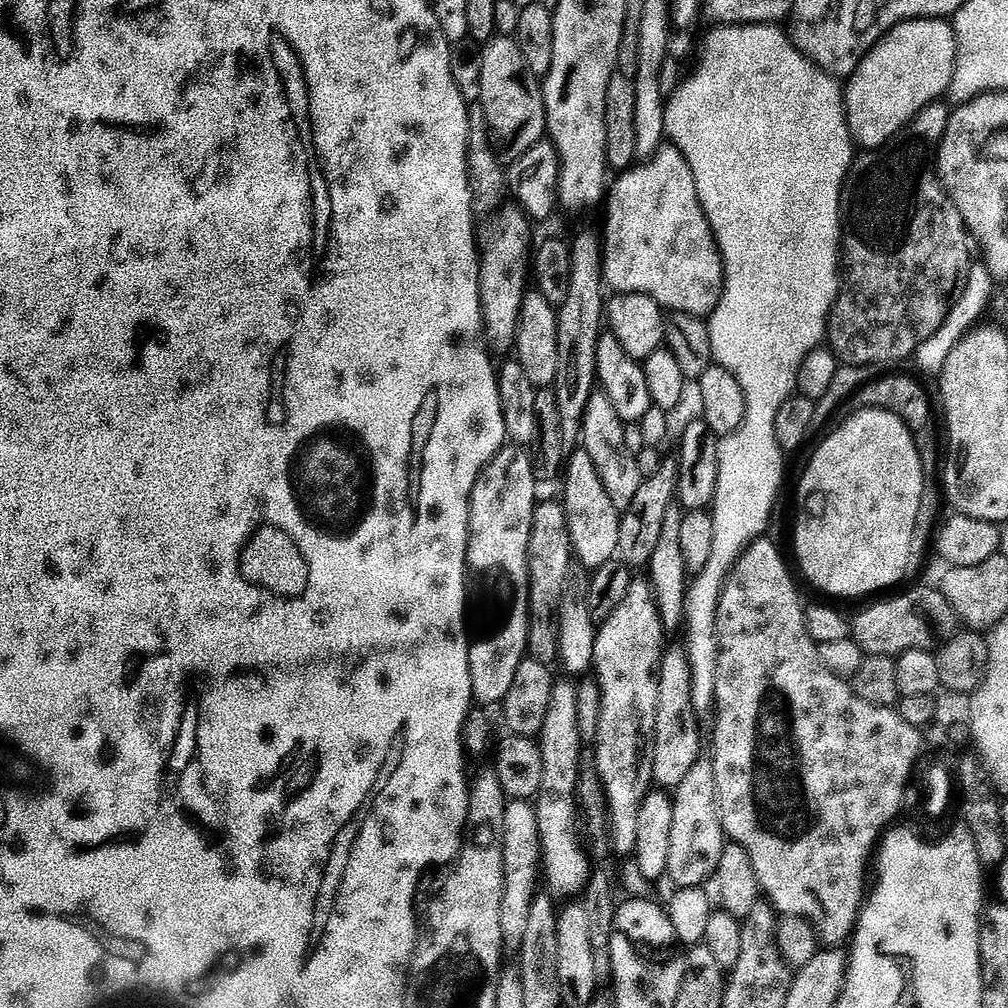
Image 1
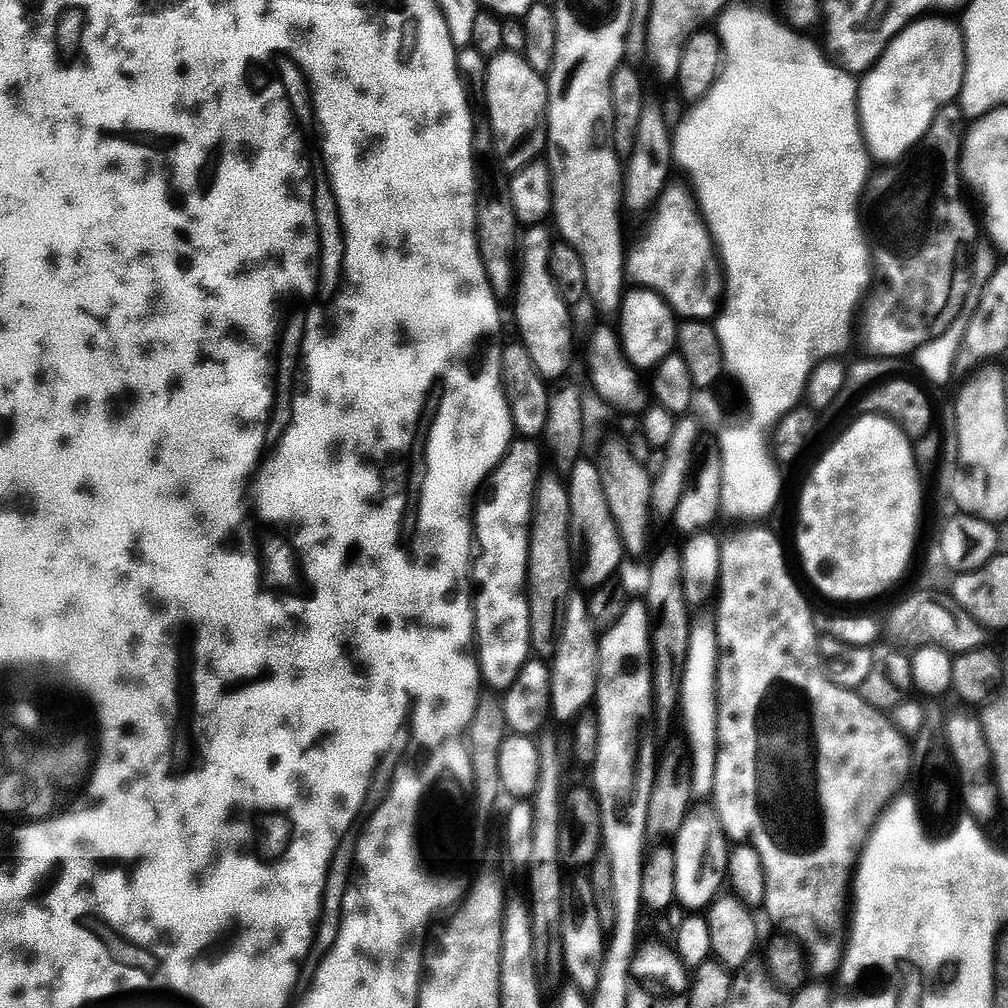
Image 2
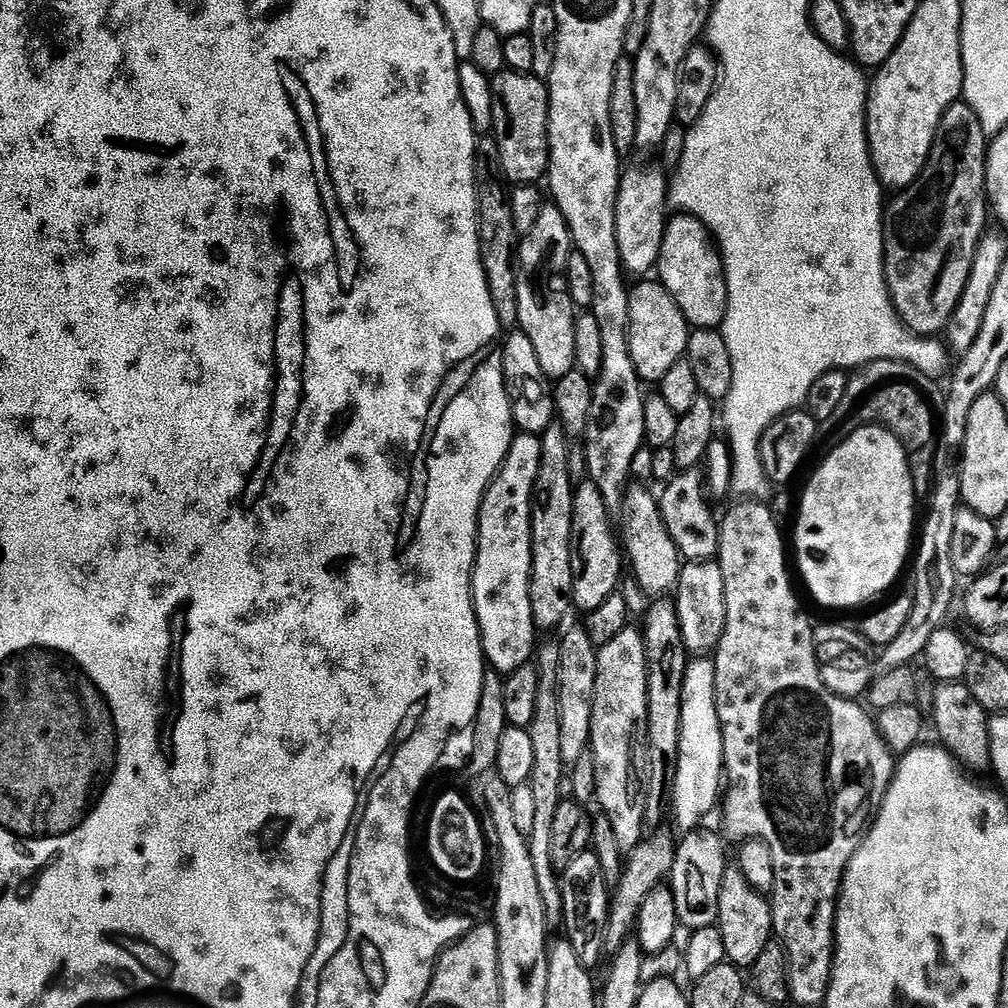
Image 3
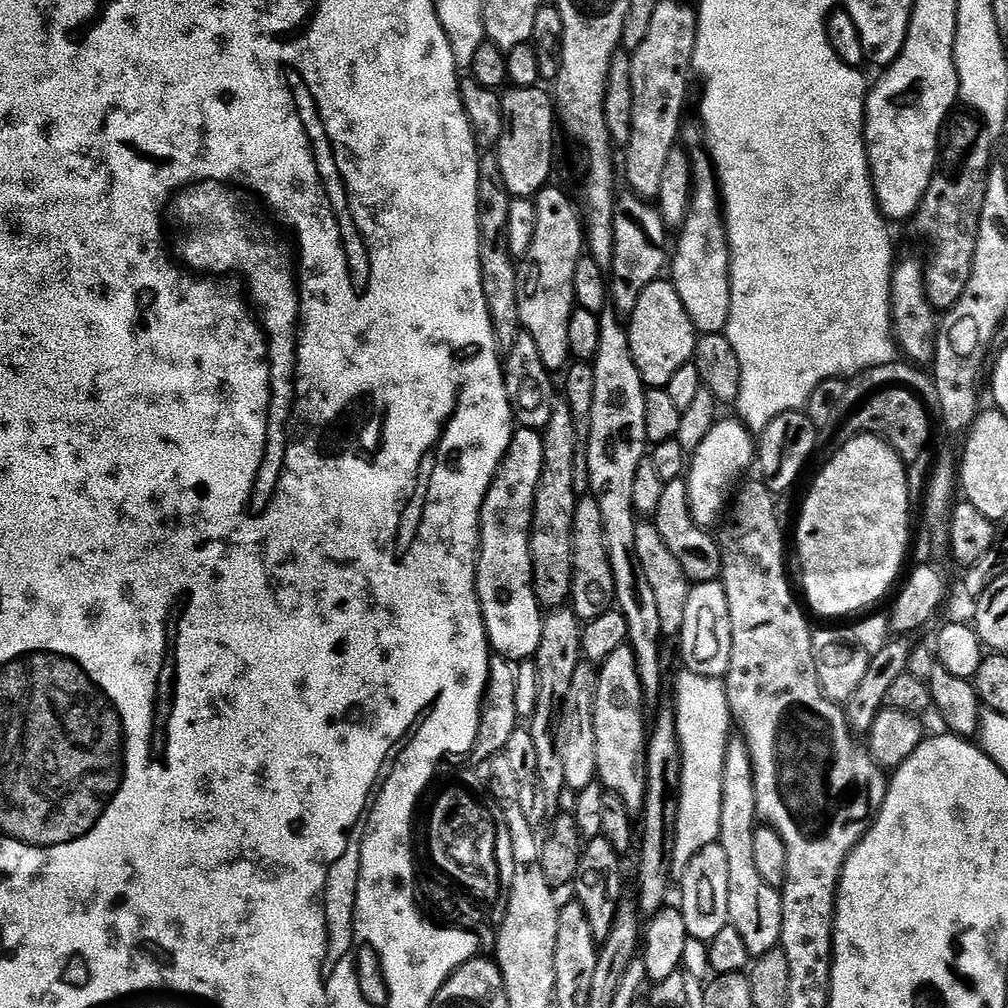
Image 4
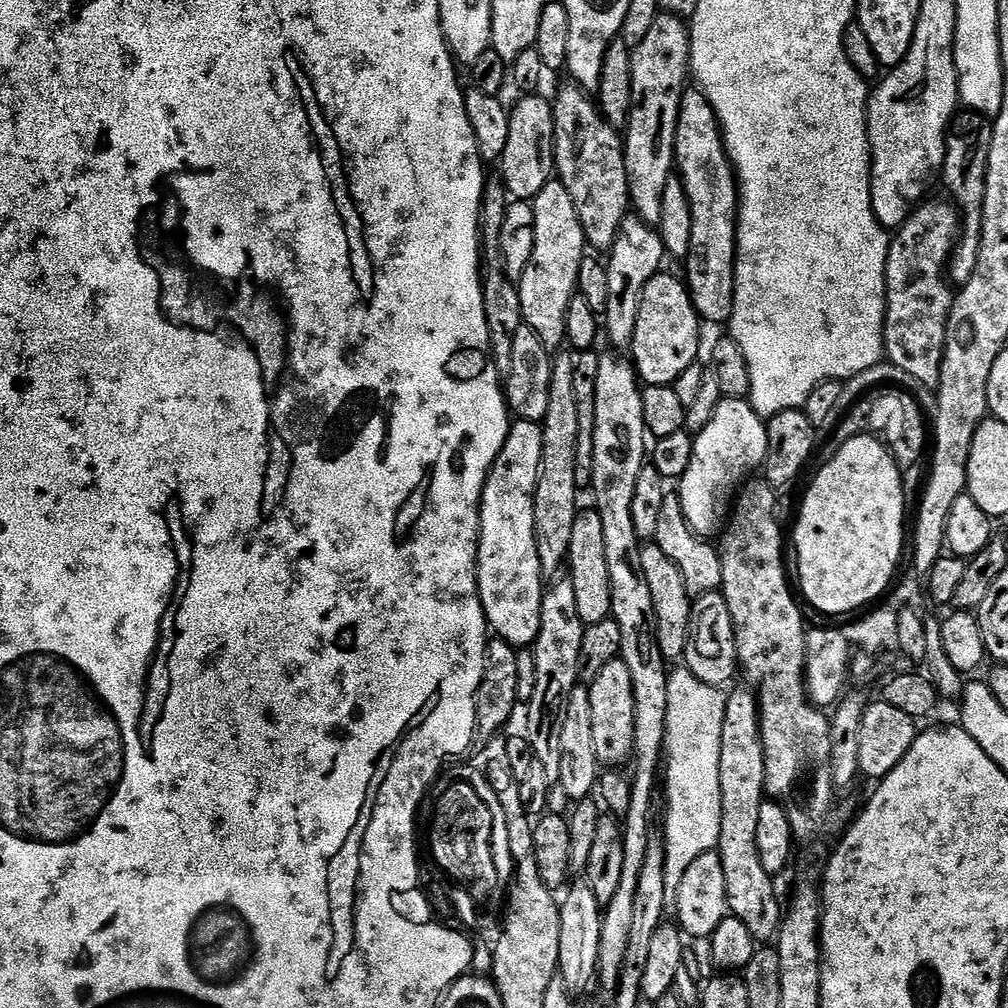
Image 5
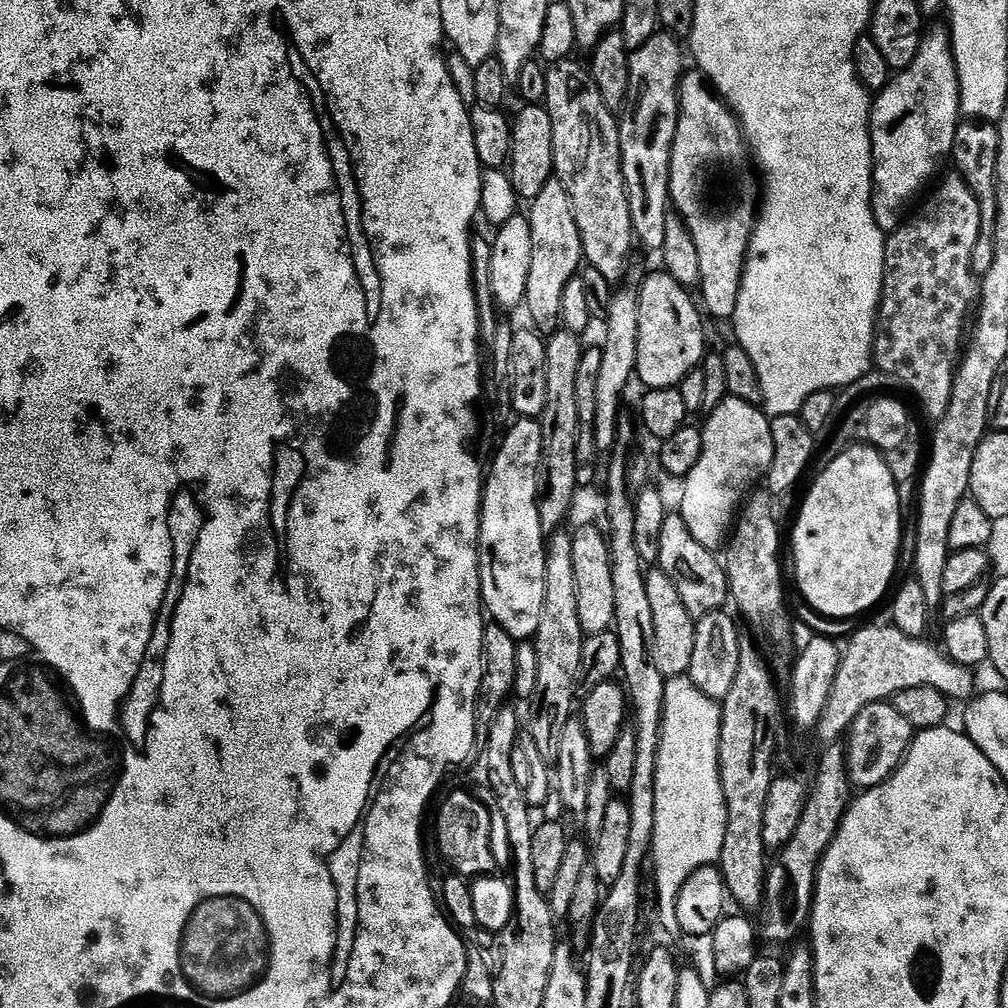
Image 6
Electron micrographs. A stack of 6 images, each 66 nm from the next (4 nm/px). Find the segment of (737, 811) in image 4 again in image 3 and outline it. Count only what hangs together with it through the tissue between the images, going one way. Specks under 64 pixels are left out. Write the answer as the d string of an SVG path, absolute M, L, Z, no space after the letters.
M729 866L724 871L722 890L719 891L718 931L723 938L729 963L746 970L756 964L762 950L773 939L773 918L771 903L746 882L739 866Z

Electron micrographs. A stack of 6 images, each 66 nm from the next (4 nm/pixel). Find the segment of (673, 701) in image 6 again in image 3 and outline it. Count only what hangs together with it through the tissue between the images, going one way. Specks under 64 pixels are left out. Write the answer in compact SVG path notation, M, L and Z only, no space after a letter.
M696 658L691 661L686 670L686 678L684 679L684 685L682 686L682 734L680 735L680 761L678 762L678 774L674 781L674 787L676 789L672 792L672 808L676 811L676 824L675 827L684 834L691 833L693 830L699 829L700 824L708 815L712 812L712 807L717 807L718 801L722 796L722 777L725 775L724 770L724 738L722 736L722 730L720 729L720 718L718 716L718 710L716 709L716 666L711 659L708 658Z

